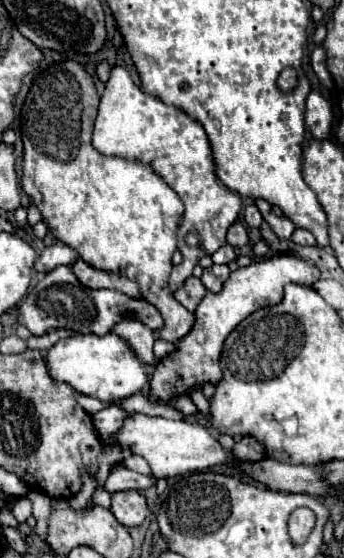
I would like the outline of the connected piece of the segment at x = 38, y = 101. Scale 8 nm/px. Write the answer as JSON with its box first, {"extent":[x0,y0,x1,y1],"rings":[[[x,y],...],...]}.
{"extent":[21,60,195,344],"rings":[[[75,60],[53,64],[35,76],[21,108],[21,136],[25,146],[21,188],[39,208],[43,220],[49,224],[57,240],[75,248],[79,256],[93,268],[123,272],[139,284],[143,296],[163,314],[165,326],[157,330],[155,336],[175,344],[187,336],[195,324],[195,316],[185,310],[167,288],[167,280],[173,268],[171,256],[177,250],[175,228],[183,216],[183,202],[175,190],[159,174],[155,174],[151,166],[119,156],[105,156],[93,148],[91,134],[97,118],[97,106],[99,94],[95,80]]]}

